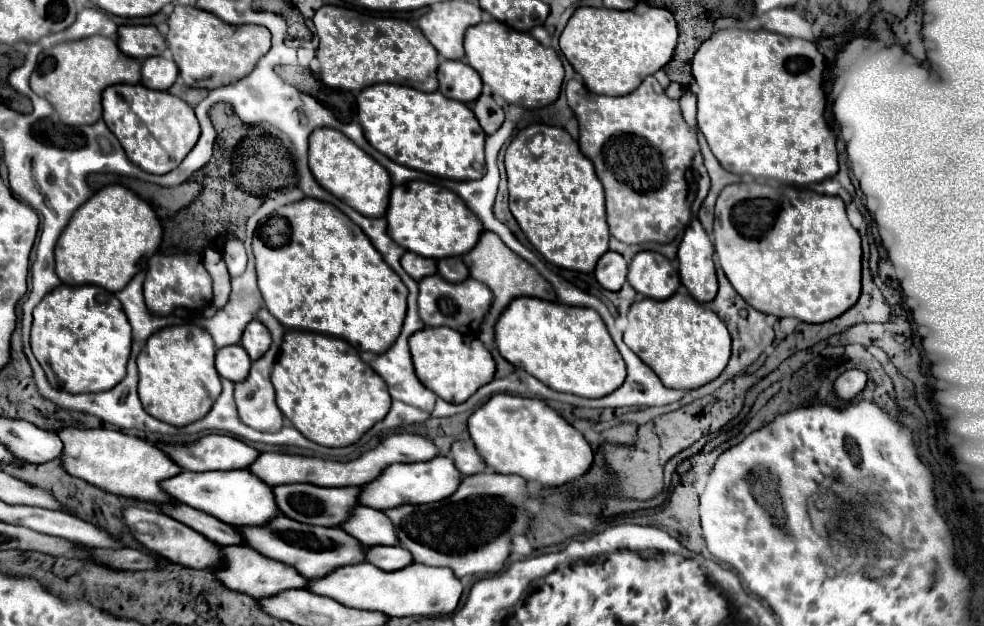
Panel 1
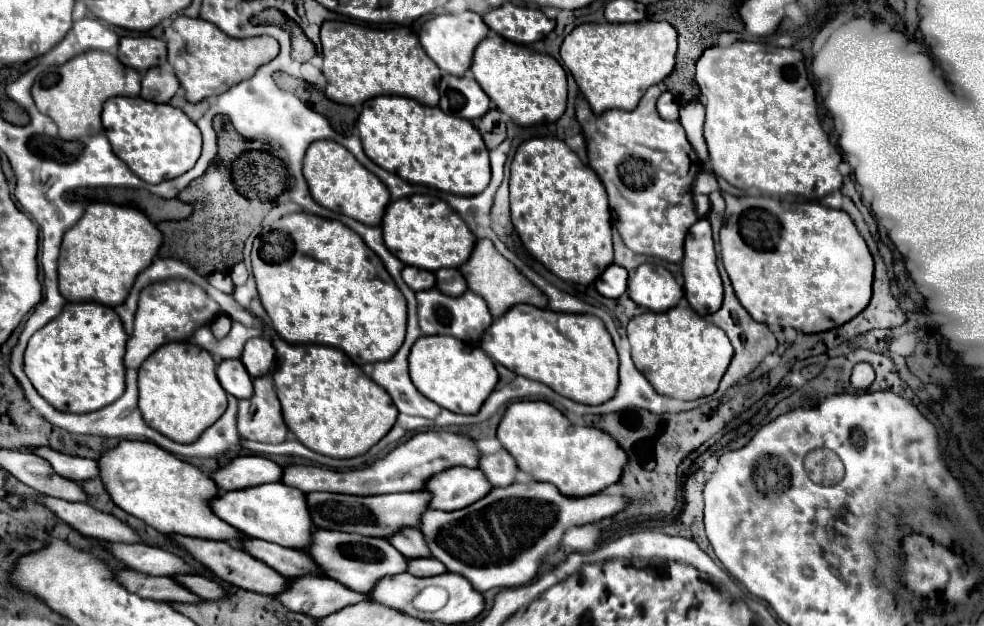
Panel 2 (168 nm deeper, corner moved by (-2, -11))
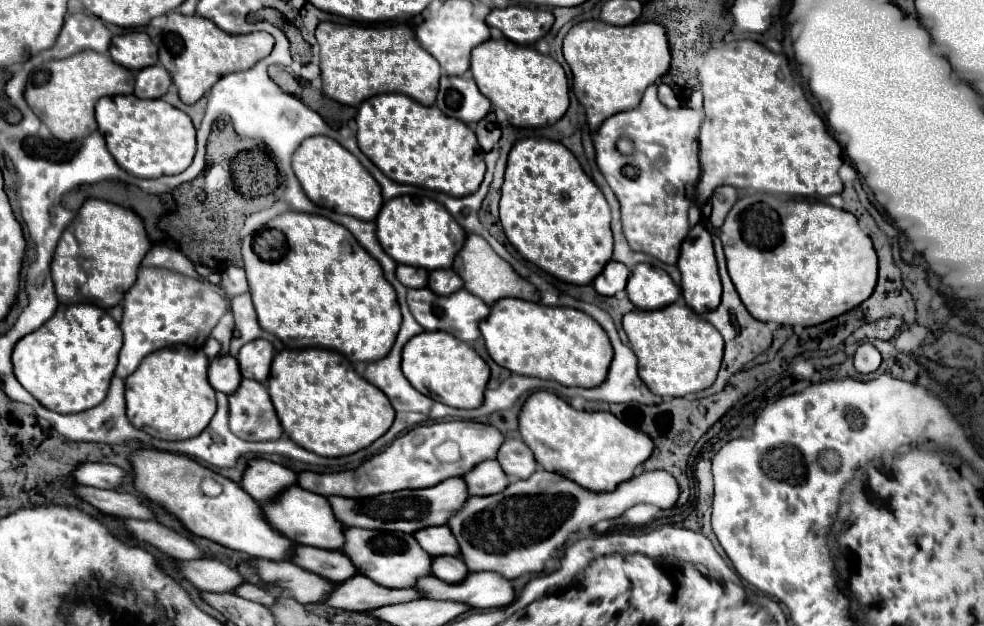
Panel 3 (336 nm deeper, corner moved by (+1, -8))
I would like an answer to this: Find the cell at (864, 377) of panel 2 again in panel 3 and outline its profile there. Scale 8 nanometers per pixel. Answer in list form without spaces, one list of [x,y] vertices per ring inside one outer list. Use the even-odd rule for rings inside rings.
[[[861,344],[855,352],[855,370],[861,374],[871,374],[879,368],[881,354],[871,344]]]

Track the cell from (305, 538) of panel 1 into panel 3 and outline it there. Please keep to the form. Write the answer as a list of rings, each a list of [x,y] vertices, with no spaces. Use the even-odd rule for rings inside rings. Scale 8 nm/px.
[[[345,528],[345,544],[341,548],[359,574],[369,576],[373,582],[383,584],[385,588],[413,588],[419,576],[431,574],[431,556],[417,544],[411,534],[403,532],[381,532],[381,530],[363,530],[363,528]]]

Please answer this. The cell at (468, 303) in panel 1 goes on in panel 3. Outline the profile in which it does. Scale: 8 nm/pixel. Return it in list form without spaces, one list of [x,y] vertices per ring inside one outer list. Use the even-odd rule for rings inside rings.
[[[429,288],[409,290],[407,304],[415,320],[425,330],[443,330],[463,342],[473,342],[475,338],[479,338],[479,322],[485,320],[485,316],[489,316],[491,312],[491,308],[483,300],[479,300],[471,292],[465,292],[465,288],[461,288],[459,292],[453,292],[453,296],[437,296],[435,292],[429,292]]]

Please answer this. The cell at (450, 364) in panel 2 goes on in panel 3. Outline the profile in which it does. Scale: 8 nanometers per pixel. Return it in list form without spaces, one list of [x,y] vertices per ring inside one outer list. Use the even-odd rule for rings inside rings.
[[[421,332],[413,336],[403,348],[401,368],[413,388],[453,408],[479,408],[489,382],[489,366],[485,360],[469,344],[447,332]]]

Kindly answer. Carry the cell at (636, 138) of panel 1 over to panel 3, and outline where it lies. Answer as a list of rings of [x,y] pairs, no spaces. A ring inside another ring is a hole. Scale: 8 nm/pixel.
[[[651,84],[643,100],[637,108],[617,112],[611,118],[607,118],[595,132],[593,132],[593,146],[595,146],[595,162],[603,176],[607,178],[611,190],[615,192],[619,204],[621,204],[621,224],[623,234],[629,242],[629,246],[637,252],[651,254],[653,258],[665,262],[665,264],[677,264],[681,242],[685,240],[689,232],[689,220],[687,210],[691,202],[695,200],[695,184],[699,180],[699,126],[705,120],[705,114],[701,110],[691,108],[677,108],[671,110],[663,106],[657,100],[657,84]],[[627,138],[633,142],[633,154],[621,154],[617,150],[617,140]]]

